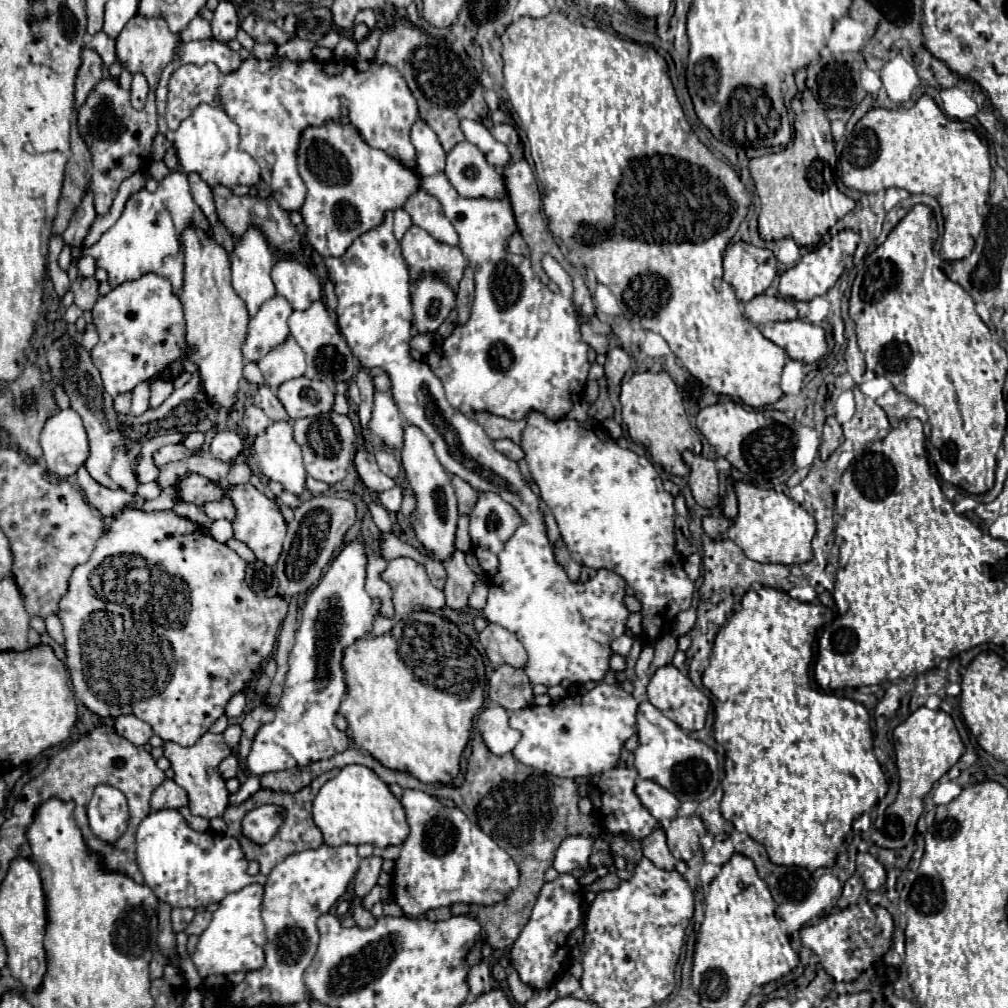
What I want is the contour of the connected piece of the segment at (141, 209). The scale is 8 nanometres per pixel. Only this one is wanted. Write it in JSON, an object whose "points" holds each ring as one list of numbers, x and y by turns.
{"points":[[171,171,157,187,155,193,149,193,145,187,133,193,117,223,101,235,101,239,89,247,83,249,83,255,91,255,97,263,97,267,105,269,109,273,111,287,117,287,123,281,139,279,145,273,157,273,171,281,173,291,177,293,183,287,183,251,181,251,181,237,179,229,173,223,171,211,185,211,185,225,191,223,193,215,195,219,201,219,199,205,193,201,187,173,183,171]]}

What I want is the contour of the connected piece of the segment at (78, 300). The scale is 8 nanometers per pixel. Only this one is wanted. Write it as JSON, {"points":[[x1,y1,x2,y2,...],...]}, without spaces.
{"points":[[95,277,75,279,71,283,71,291,75,293,75,305,81,307,83,311,91,311,95,301,99,299,99,283]]}

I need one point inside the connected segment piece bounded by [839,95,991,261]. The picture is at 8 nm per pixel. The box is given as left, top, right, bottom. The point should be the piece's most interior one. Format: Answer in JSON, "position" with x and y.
{"position":[921,150]}

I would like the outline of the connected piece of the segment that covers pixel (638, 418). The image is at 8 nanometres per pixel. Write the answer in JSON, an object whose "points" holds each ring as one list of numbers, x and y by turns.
{"points":[[635,373,629,381,621,385,621,407,623,407,623,423,629,429,631,439,641,441,655,465,659,465,669,475,687,475,689,467,683,463,681,453,685,449,695,455,701,453,701,437,691,429,687,413,683,409,683,397,673,379,661,373]]}

